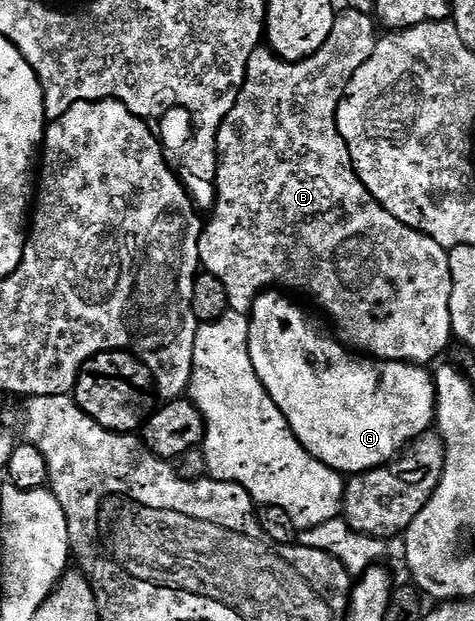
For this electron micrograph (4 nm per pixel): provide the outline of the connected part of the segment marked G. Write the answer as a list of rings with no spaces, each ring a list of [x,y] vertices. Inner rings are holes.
[[[267,290],[261,296],[257,296],[254,304],[250,307],[248,319],[250,321],[250,357],[252,366],[260,378],[260,382],[268,390],[272,402],[284,414],[288,426],[296,434],[296,438],[320,462],[324,462],[329,468],[343,474],[357,474],[366,472],[369,468],[380,468],[384,464],[389,464],[410,441],[421,436],[435,423],[436,401],[434,398],[434,378],[425,367],[417,364],[401,364],[395,360],[376,360],[373,358],[363,358],[355,354],[345,343],[333,340],[330,336],[325,336],[316,325],[310,321],[310,316],[298,304],[293,304],[290,300],[285,300],[283,293],[278,290]]]

